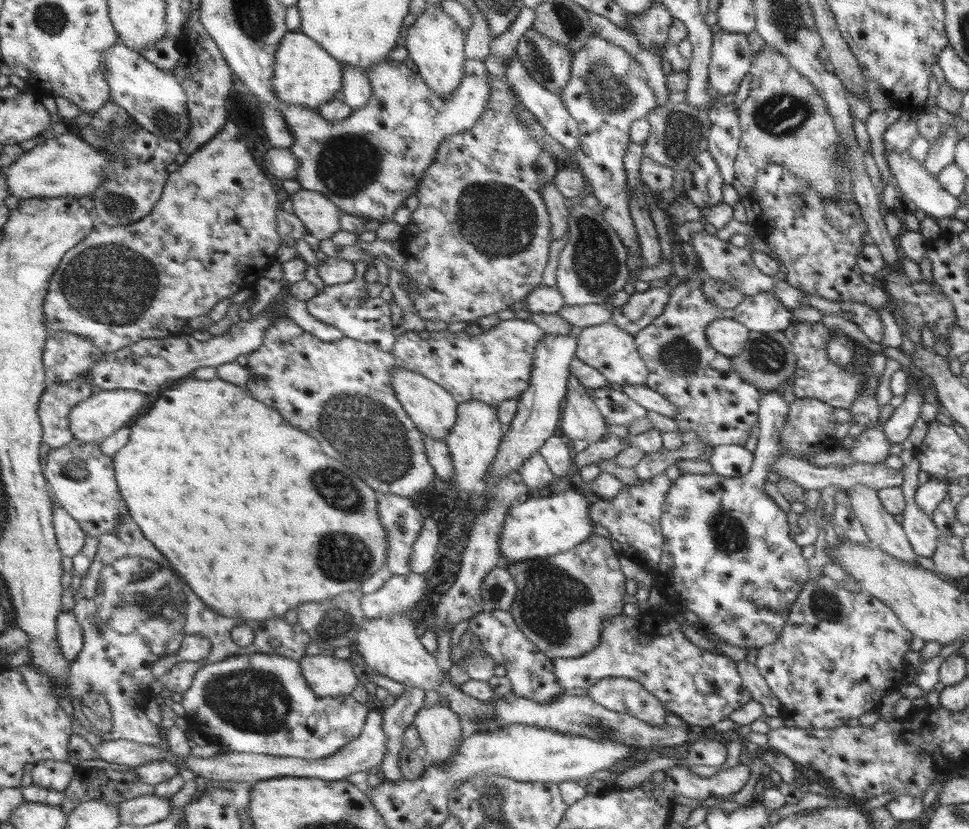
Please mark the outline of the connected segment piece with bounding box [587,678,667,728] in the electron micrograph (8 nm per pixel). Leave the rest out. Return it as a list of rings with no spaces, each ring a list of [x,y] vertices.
[[[603,678],[595,686],[587,688],[587,696],[613,712],[631,714],[651,726],[659,726],[659,728],[665,726],[667,710],[661,706],[661,700],[657,696],[653,696],[649,690],[645,690],[645,686],[641,686],[641,682],[635,682],[631,678]]]

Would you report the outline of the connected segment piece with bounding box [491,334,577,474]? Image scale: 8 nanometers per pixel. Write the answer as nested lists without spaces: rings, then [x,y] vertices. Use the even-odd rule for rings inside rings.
[[[547,334],[547,338],[537,348],[537,362],[533,370],[533,382],[529,390],[521,396],[521,408],[515,416],[515,422],[507,428],[505,442],[501,444],[501,452],[495,458],[495,464],[491,470],[503,474],[513,472],[515,468],[523,468],[523,464],[549,442],[549,438],[555,436],[561,422],[561,400],[567,396],[567,380],[571,376],[569,362],[575,358],[577,350],[577,338],[565,338],[565,336],[553,336]]]

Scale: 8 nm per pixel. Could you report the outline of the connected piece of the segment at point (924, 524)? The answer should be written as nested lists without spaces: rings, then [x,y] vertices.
[[[917,418],[915,424],[913,424],[913,428],[911,428],[911,432],[909,432],[909,436],[907,436],[907,438],[903,440],[903,444],[901,444],[903,448],[901,448],[901,452],[899,452],[899,458],[901,458],[901,462],[903,462],[903,468],[901,468],[899,472],[903,474],[901,492],[903,492],[903,498],[905,498],[905,510],[903,510],[903,516],[901,516],[901,528],[903,528],[903,532],[905,532],[905,538],[907,538],[907,542],[909,542],[909,546],[911,546],[911,550],[913,550],[913,554],[915,554],[917,558],[929,558],[929,560],[931,560],[931,556],[933,556],[935,550],[937,550],[937,538],[939,538],[941,534],[935,530],[933,520],[927,518],[927,516],[915,506],[915,500],[913,500],[913,498],[915,498],[915,490],[917,490],[917,486],[919,486],[917,474],[921,472],[919,462],[915,460],[915,452],[917,452],[917,444],[923,442],[925,434],[927,434],[927,422],[923,422],[921,418]]]

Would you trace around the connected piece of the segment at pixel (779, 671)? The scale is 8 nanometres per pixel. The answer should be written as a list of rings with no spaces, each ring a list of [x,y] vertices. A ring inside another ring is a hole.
[[[827,576],[807,582],[797,594],[785,624],[775,642],[757,650],[755,668],[765,678],[773,696],[781,704],[781,712],[797,728],[803,730],[833,730],[845,726],[847,720],[881,708],[881,698],[887,690],[899,688],[905,678],[903,656],[909,650],[913,634],[899,622],[895,612],[867,592],[847,592]]]

